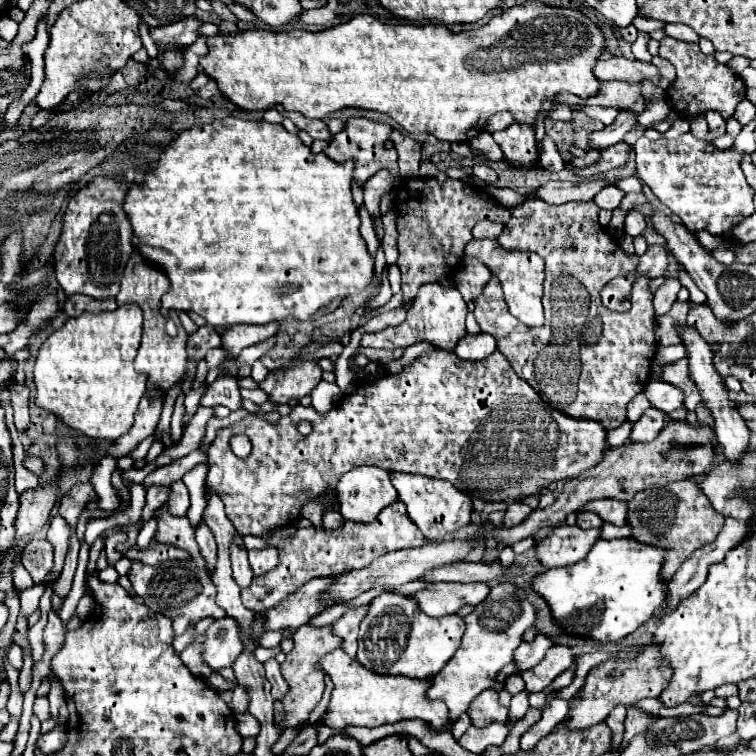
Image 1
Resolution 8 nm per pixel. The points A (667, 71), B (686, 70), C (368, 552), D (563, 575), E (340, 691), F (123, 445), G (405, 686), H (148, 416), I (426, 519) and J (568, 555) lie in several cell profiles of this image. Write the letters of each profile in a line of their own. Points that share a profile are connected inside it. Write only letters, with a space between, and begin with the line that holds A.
A
B
C
D
E G
F H
I
J

